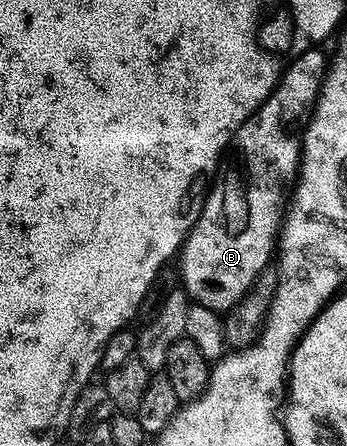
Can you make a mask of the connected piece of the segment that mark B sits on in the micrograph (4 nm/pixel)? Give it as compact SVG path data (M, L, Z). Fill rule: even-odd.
M314 46L296 53L288 61L287 67L281 73L281 79L277 81L277 87L270 96L239 126L227 156L229 169L221 181L218 179L210 187L199 218L183 241L179 252L180 283L198 305L209 307L213 312L225 314L235 307L249 293L249 287L257 281L259 273L270 267L272 260L269 259L272 256L274 259L283 213L299 179L302 132L317 105L317 95L321 92L321 83L325 80L327 71L327 56L324 56L319 48Z

